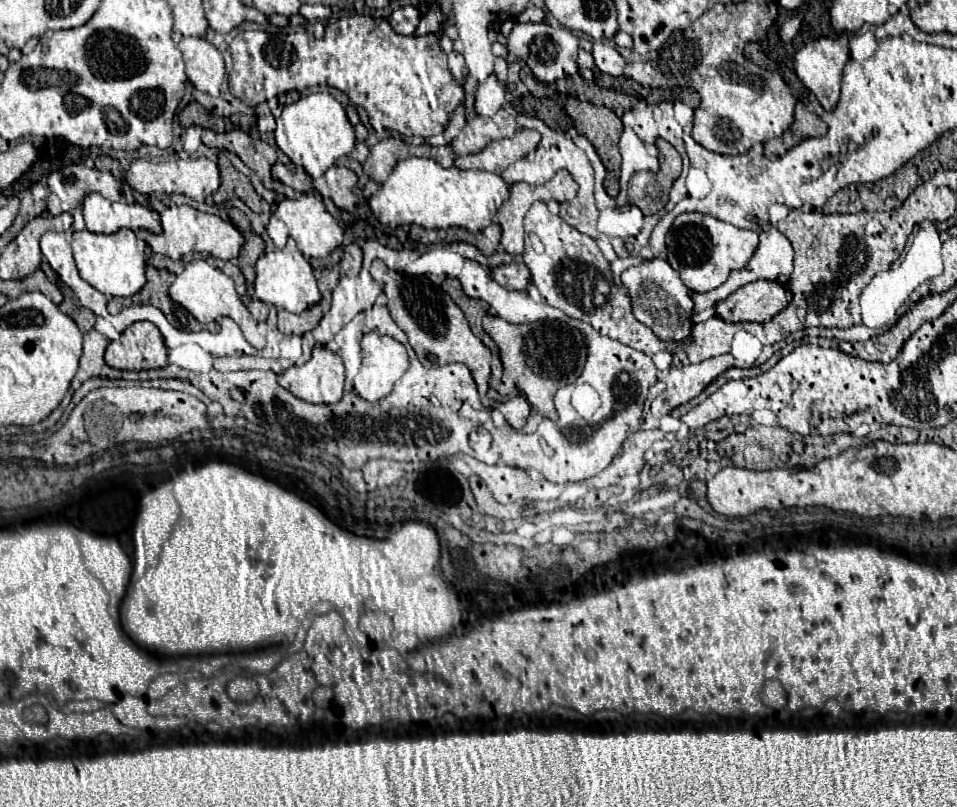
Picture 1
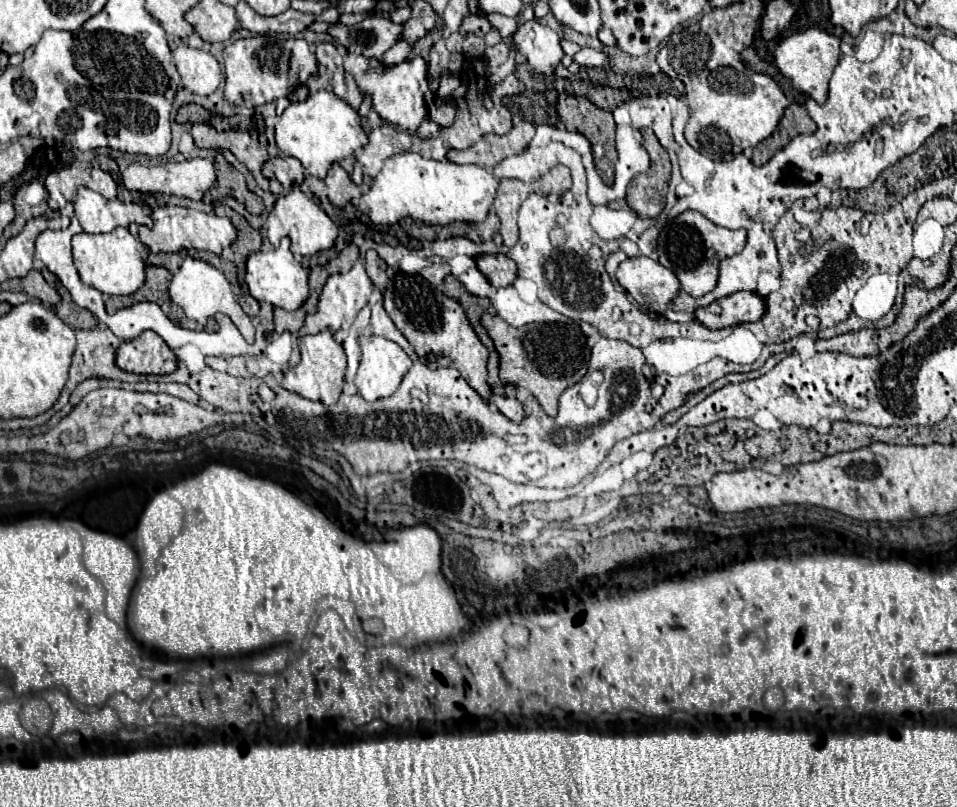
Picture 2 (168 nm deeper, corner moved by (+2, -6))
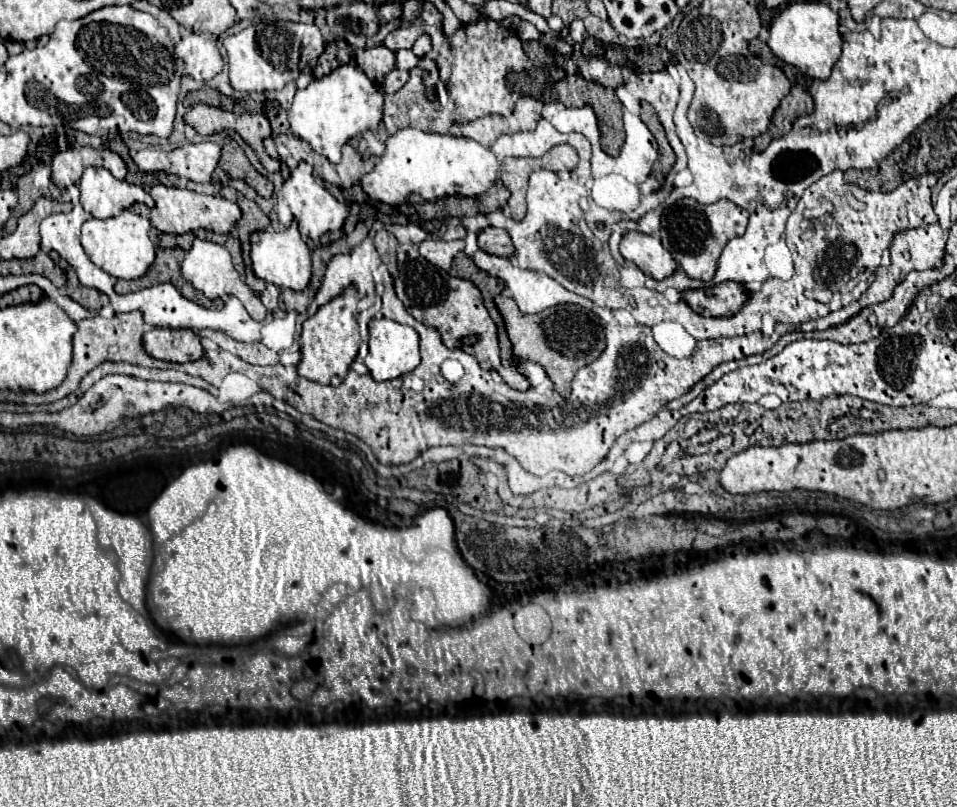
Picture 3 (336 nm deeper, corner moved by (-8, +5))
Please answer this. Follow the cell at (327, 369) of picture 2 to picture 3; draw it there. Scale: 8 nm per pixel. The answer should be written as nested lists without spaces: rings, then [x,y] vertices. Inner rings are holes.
[[[348,289],[322,309],[314,317],[308,317],[302,325],[302,337],[300,337],[300,351],[302,359],[298,365],[298,375],[306,377],[310,381],[316,381],[320,385],[332,385],[338,387],[348,375],[350,365],[354,363],[358,355],[358,345],[360,345],[360,333],[358,333],[358,323],[356,323],[356,305],[360,297],[354,293],[354,289]]]

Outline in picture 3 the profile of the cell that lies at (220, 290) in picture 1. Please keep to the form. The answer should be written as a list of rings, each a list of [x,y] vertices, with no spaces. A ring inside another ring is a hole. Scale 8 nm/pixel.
[[[194,239],[194,245],[192,249],[188,251],[186,259],[182,261],[182,277],[192,283],[194,289],[202,291],[206,295],[206,299],[214,301],[222,295],[234,295],[242,301],[242,305],[246,307],[248,315],[254,319],[254,321],[264,321],[266,317],[266,307],[262,305],[258,293],[254,293],[246,283],[244,279],[236,273],[234,265],[232,265],[232,257],[230,253],[222,247],[222,245],[216,245],[216,243],[210,243],[210,241],[202,241],[202,239]]]

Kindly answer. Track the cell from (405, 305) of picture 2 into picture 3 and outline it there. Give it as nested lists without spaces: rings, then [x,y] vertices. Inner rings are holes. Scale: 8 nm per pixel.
[[[422,257],[410,263],[410,277],[402,273],[394,279],[396,295],[404,303],[406,311],[426,327],[432,327],[440,333],[442,343],[448,349],[460,349],[470,355],[474,355],[480,363],[482,369],[486,371],[498,371],[500,377],[504,379],[506,385],[510,385],[516,391],[528,391],[530,383],[526,381],[524,375],[520,375],[514,367],[506,369],[500,363],[500,351],[498,351],[498,337],[496,337],[496,325],[490,319],[480,291],[474,287],[474,283],[466,279],[456,279],[450,277],[446,271],[430,265]]]

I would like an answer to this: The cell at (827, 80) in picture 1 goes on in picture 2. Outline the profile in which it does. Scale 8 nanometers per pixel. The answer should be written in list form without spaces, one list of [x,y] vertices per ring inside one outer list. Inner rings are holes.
[[[820,28],[792,32],[792,34],[784,36],[774,50],[774,62],[776,62],[778,70],[786,78],[790,78],[798,90],[812,96],[818,104],[824,104],[824,100],[828,96],[828,82],[830,82],[830,76],[832,76],[838,60],[840,60],[840,38],[834,34],[828,34]]]

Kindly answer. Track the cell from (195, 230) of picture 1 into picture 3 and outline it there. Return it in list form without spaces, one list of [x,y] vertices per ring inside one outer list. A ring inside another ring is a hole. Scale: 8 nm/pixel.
[[[154,185],[150,195],[156,205],[154,205],[154,209],[148,211],[148,219],[162,233],[184,235],[188,231],[196,231],[202,227],[206,231],[226,235],[240,221],[240,207],[232,201],[226,201],[220,195],[216,195],[216,197],[200,195],[200,193],[194,193],[188,189],[176,189],[176,187],[166,187],[166,185]]]

